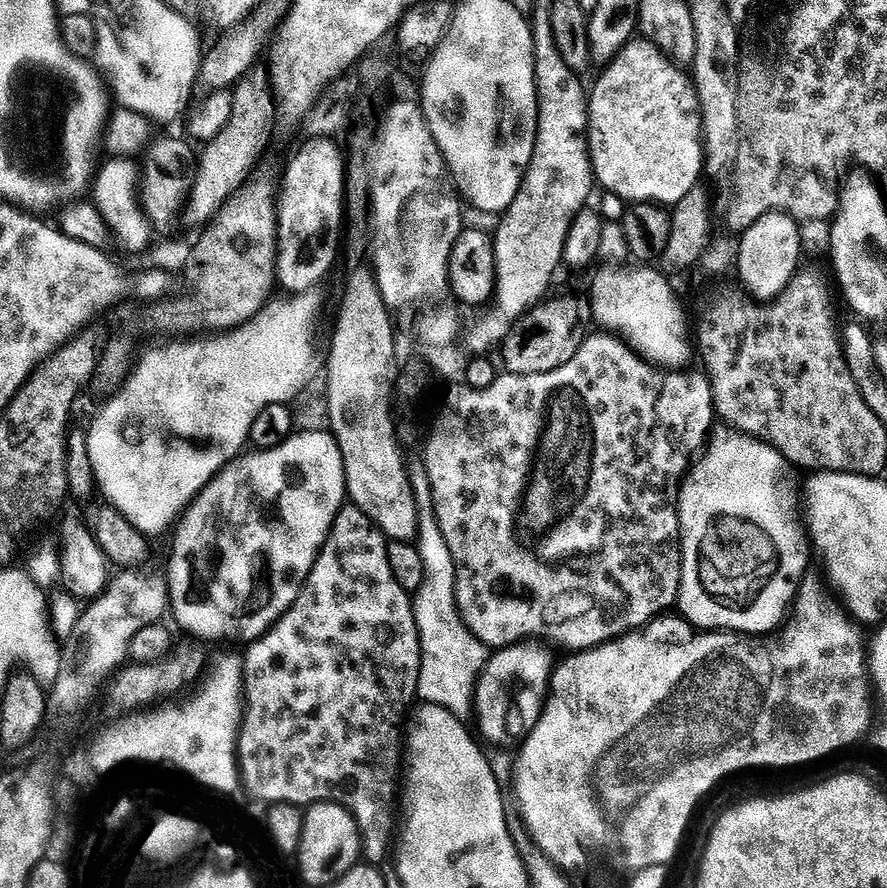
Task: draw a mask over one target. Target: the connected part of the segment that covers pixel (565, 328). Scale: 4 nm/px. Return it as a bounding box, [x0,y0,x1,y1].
[502,296,580,376]

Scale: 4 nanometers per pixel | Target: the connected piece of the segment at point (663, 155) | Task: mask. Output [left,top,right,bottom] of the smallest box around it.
[588,38,704,206]

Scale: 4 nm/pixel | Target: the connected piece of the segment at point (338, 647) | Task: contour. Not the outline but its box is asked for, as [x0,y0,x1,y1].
[242,508,420,866]

